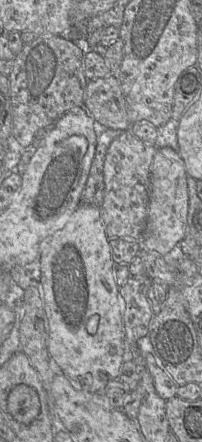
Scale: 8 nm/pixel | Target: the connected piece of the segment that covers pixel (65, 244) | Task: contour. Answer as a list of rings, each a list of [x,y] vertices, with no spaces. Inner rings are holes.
[[[81,202],[81,204],[75,209],[75,212],[69,218],[62,230],[58,231],[53,236],[47,235],[47,237],[40,244],[39,283],[41,285],[43,305],[47,322],[47,345],[49,356],[58,364],[58,366],[62,369],[63,374],[67,376],[72,383],[77,383],[83,391],[90,393],[103,394],[103,391],[106,388],[106,383],[108,383],[109,380],[115,380],[119,377],[123,363],[126,336],[124,330],[123,305],[120,297],[120,289],[114,278],[114,264],[115,263],[112,259],[110,250],[110,240],[105,232],[100,208],[84,202]]]

